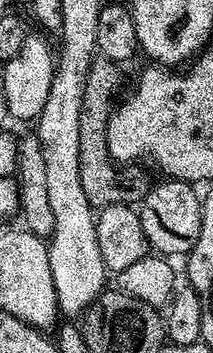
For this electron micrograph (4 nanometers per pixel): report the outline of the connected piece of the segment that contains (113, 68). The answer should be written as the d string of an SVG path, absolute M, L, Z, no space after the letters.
M96 60L93 61L90 72L86 76L82 114L78 120L78 152L82 168L82 192L86 192L86 200L90 200L94 208L128 204L133 201L131 199L132 178L128 174L119 174L116 171L119 169L108 154L108 141L106 140L108 115L114 109L116 89L120 86L120 70L121 67L117 63Z

